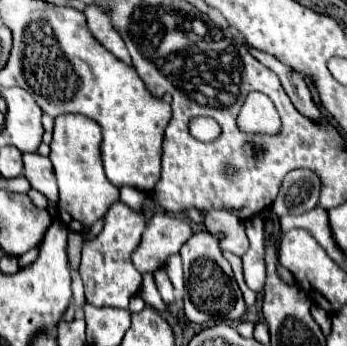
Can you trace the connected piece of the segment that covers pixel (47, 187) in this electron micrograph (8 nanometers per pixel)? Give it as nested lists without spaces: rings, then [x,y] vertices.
[[[24,153],[24,177],[30,181],[32,189],[38,189],[50,199],[48,211],[52,217],[56,217],[58,187],[56,187],[56,177],[52,173],[52,163],[48,161],[48,157],[42,157],[40,153]]]

